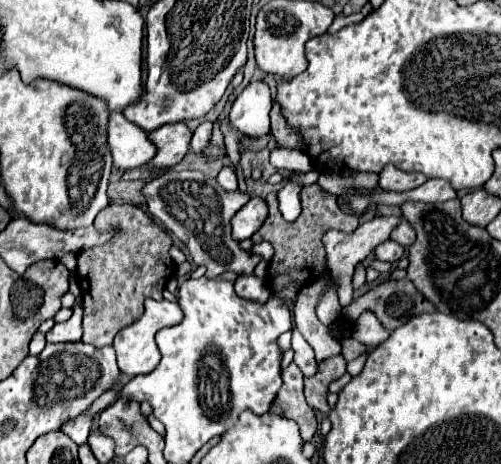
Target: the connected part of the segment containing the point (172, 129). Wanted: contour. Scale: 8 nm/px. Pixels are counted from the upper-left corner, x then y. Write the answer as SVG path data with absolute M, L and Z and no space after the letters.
M165 124L149 134L153 142L157 142L157 156L147 166L157 168L171 168L183 160L183 156L189 152L193 132L187 128L187 124Z

